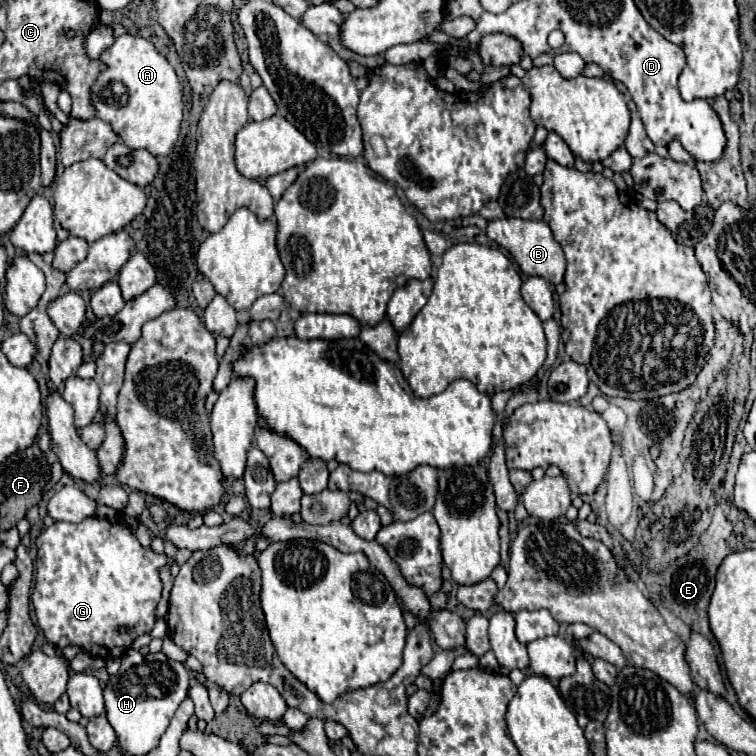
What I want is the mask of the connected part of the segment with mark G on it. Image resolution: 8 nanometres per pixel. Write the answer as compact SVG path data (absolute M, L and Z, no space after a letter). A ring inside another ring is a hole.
M90 516L78 524L72 522L54 522L52 526L46 526L40 536L36 538L36 546L38 546L38 562L36 562L36 578L34 578L34 592L32 592L32 604L34 604L34 612L36 612L36 620L40 630L44 632L44 638L54 644L56 648L66 648L66 646L76 646L84 652L88 652L90 656L100 656L100 658L120 658L134 642L134 638L138 638L140 634L148 634L156 622L154 618L154 610L158 600L162 598L162 580L160 580L160 566L166 564L166 554L156 554L152 548L142 548L142 544L138 542L138 538L134 536L134 532L122 524L120 520L108 520L108 518L98 518L98 516ZM118 626L132 626L132 632L126 634L118 634L116 628Z

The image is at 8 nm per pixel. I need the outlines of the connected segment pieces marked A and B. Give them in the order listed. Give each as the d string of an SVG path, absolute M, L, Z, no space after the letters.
M122 34L100 54L106 68L92 86L96 116L112 126L118 138L132 150L146 148L154 156L172 152L182 122L182 86L168 60L142 36Z
M498 218L488 222L488 238L506 248L518 262L526 276L542 276L550 284L560 284L566 272L566 258L562 246L552 238L552 232L542 220L522 220L522 218Z

